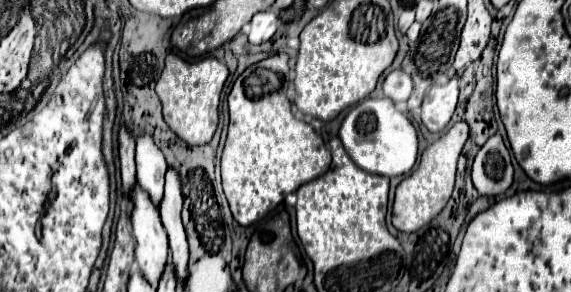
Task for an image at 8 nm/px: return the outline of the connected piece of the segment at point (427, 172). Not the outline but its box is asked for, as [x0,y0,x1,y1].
[392,121,468,233]

